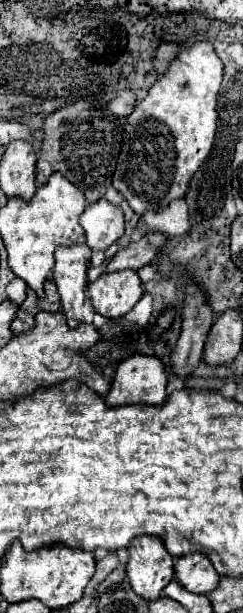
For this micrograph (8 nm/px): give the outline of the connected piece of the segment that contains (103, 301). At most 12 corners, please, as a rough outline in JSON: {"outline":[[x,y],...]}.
{"outline":[[134,269],[102,273],[88,285],[92,307],[124,317],[142,297]]}

